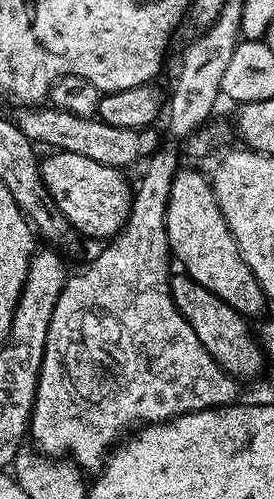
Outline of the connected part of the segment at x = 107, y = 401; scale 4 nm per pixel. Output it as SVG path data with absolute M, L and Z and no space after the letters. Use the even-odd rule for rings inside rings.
M162 146L157 153L145 161L146 173L142 181L136 184L130 201L130 213L126 224L117 236L113 237L105 245L106 248L83 272L78 272L69 277L56 302L56 310L52 310L52 322L48 322L48 338L46 339L46 353L42 359L42 369L38 375L38 389L34 395L34 412L30 415L28 429L29 439L34 439L33 447L42 455L51 458L69 458L83 470L101 469L106 463L107 456L112 449L129 433L139 426L148 424L163 424L165 420L175 420L177 416L183 416L189 412L199 412L205 408L220 408L224 404L235 403L239 399L239 381L224 371L212 358L211 354L200 344L192 327L181 316L180 310L173 304L170 293L170 278L172 275L172 256L168 234L166 233L166 210L168 208L168 194L172 190L174 176L180 170L178 156L172 149Z

